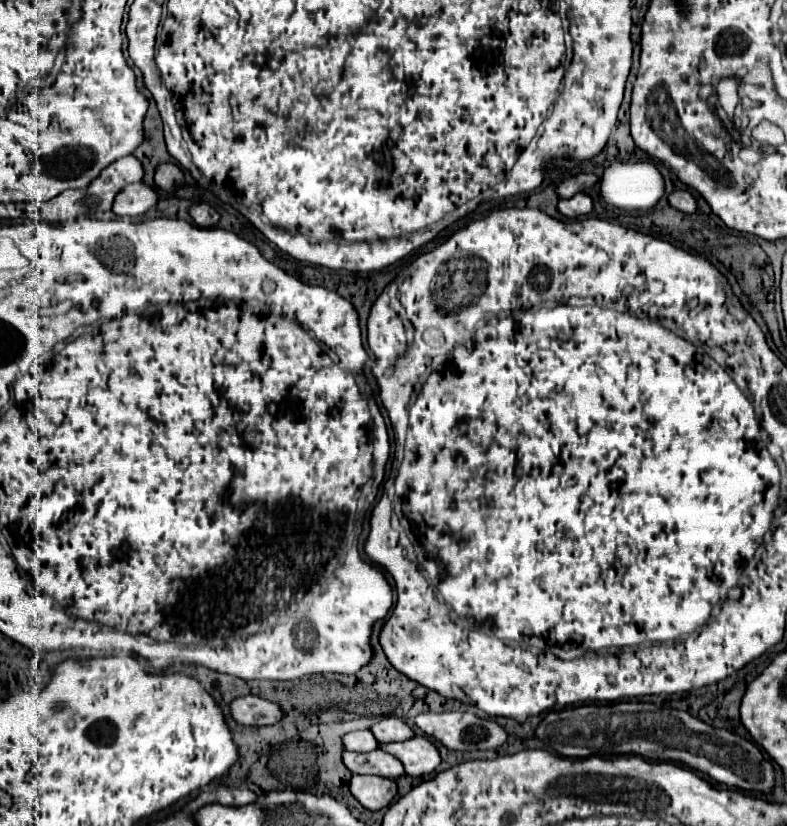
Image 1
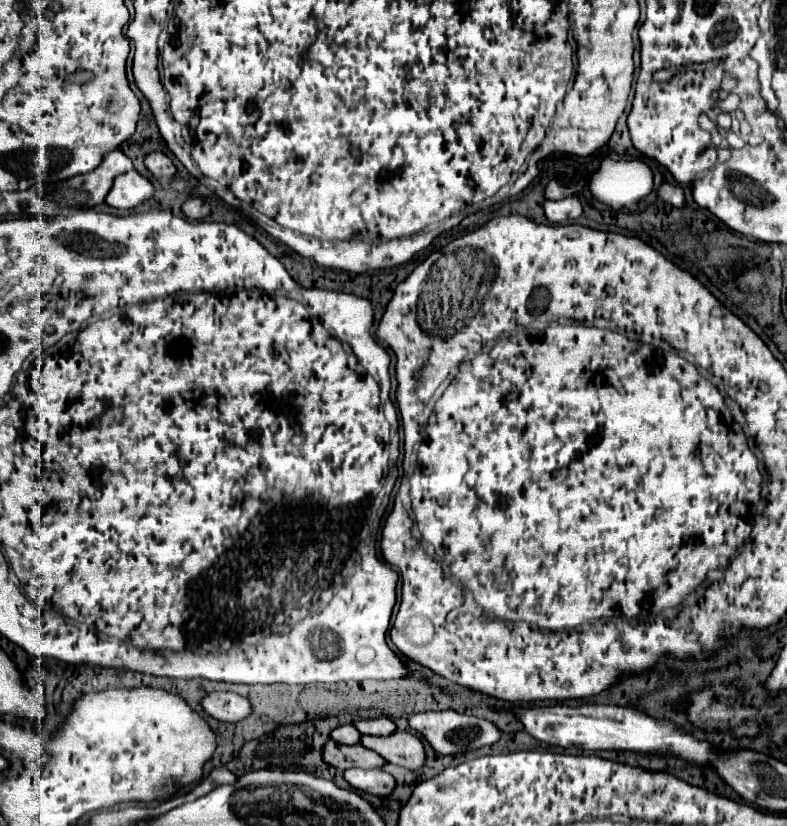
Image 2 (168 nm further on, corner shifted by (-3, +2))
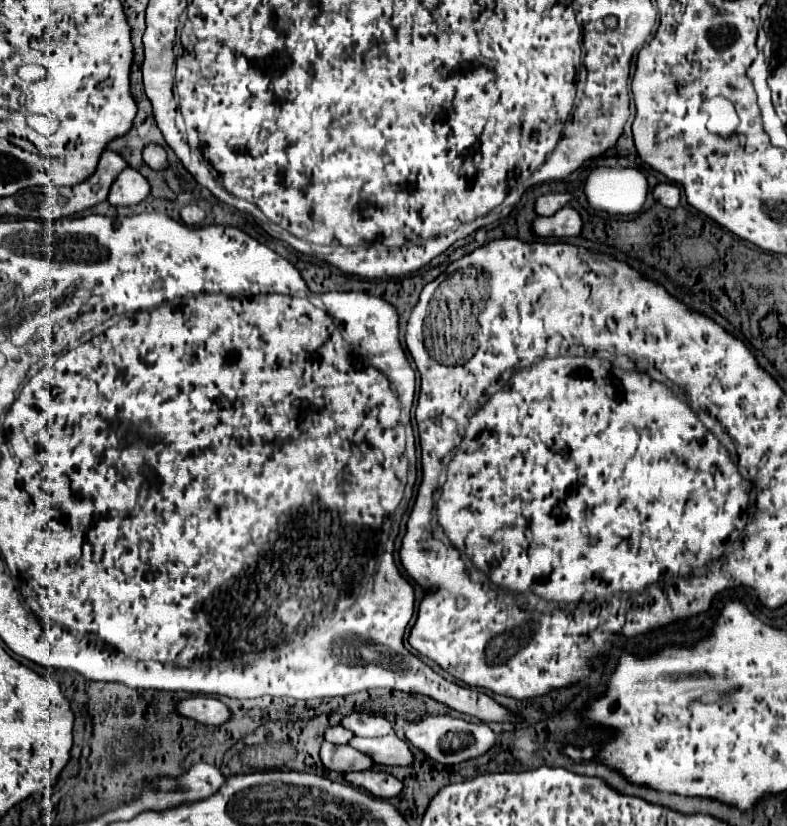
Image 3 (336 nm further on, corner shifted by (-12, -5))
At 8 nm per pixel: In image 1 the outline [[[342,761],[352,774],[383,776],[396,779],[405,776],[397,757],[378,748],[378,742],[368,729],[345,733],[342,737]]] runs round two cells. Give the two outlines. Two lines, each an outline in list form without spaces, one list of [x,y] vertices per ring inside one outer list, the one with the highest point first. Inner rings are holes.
[[[368,729],[345,733],[342,737],[344,750],[355,752],[370,752],[378,748],[378,742]]]
[[[380,748],[370,752],[343,749],[342,761],[352,774],[383,776],[391,779],[405,776],[403,764],[397,760],[397,757]]]

